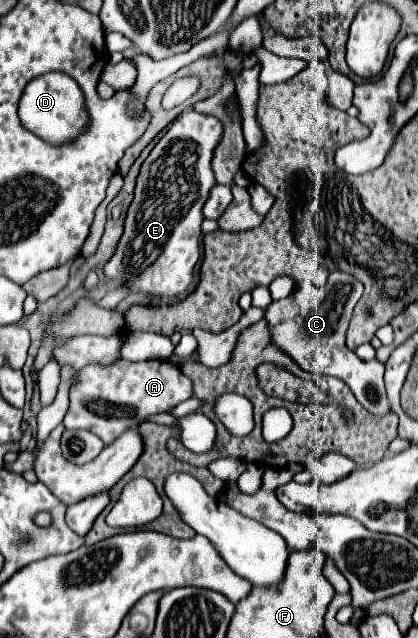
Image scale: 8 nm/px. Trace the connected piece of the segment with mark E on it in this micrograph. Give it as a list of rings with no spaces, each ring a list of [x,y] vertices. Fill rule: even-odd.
[[[187,110],[179,114],[167,128],[167,132],[161,136],[161,140],[155,144],[151,154],[145,158],[141,164],[135,190],[133,190],[133,200],[127,208],[125,216],[125,226],[123,226],[123,236],[119,238],[119,244],[109,258],[109,262],[103,266],[103,274],[109,282],[123,284],[135,292],[143,292],[149,296],[159,296],[159,298],[187,298],[193,288],[197,286],[195,280],[195,266],[201,256],[201,222],[205,220],[203,216],[203,206],[209,198],[211,188],[217,184],[211,168],[213,152],[219,146],[223,138],[223,124],[215,116],[205,116],[195,110]]]

